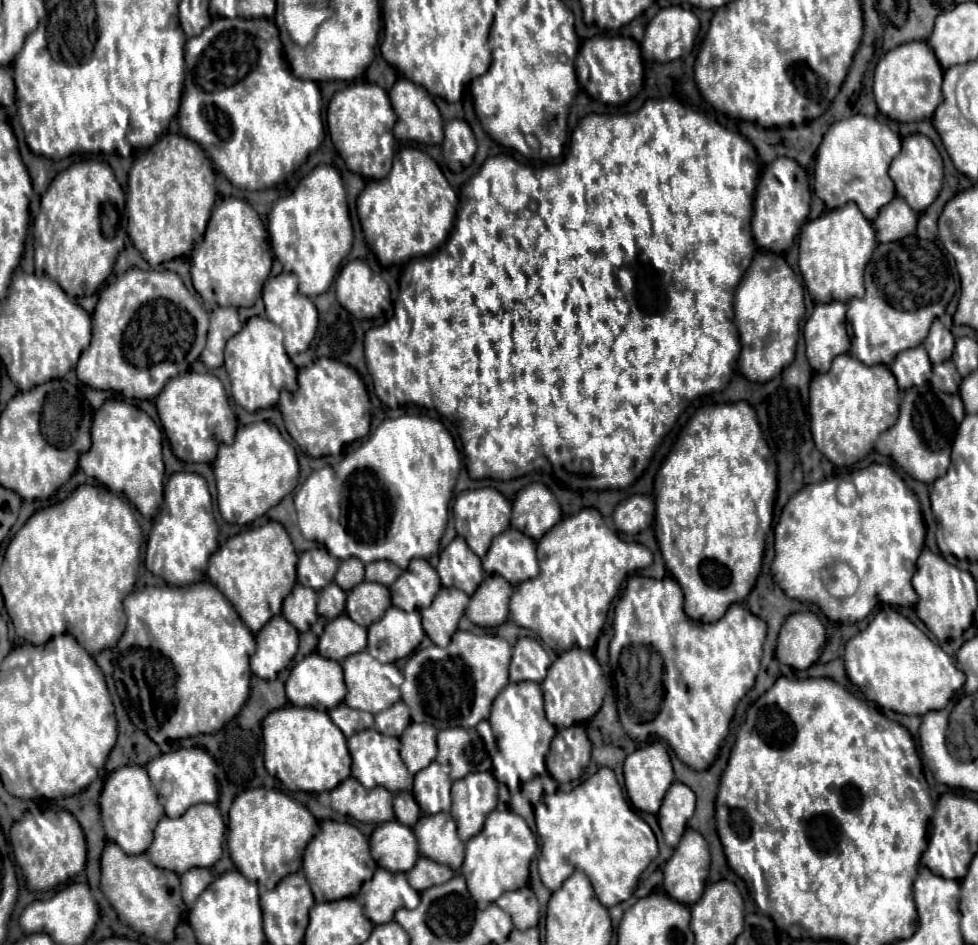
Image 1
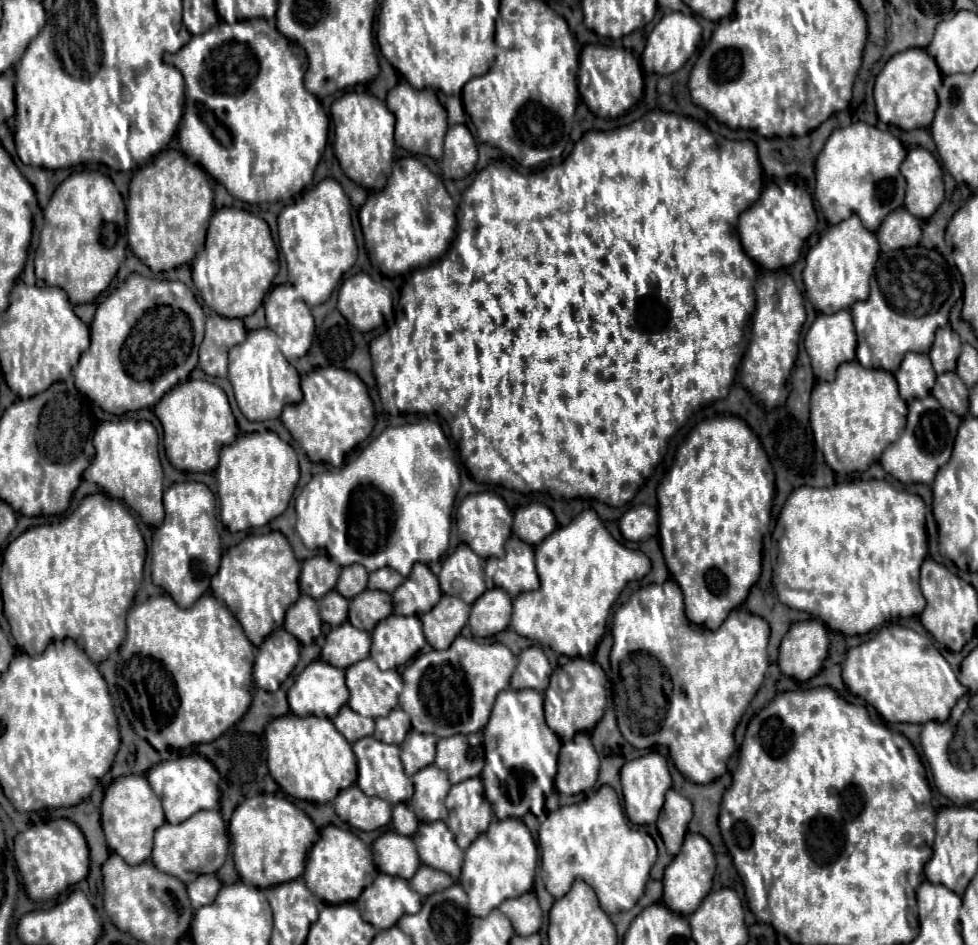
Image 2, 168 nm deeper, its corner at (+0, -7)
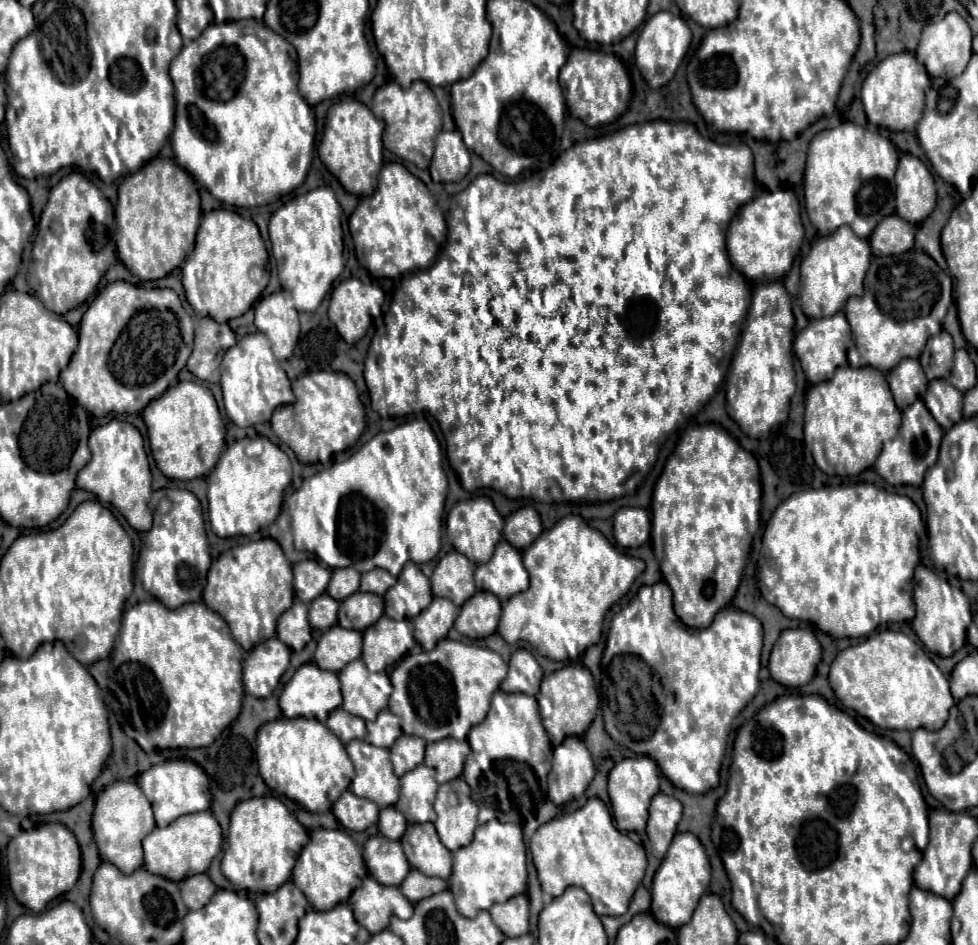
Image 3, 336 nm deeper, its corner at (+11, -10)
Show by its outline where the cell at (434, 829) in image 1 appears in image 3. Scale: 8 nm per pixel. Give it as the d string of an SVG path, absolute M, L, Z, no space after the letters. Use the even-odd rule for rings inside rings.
M432 822L410 824L400 842L412 868L444 880L450 876L452 852L440 842Z

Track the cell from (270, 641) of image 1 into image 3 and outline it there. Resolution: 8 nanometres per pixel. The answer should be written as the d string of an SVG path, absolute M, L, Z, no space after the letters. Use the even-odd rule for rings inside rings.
M268 638L244 656L243 687L246 694L266 698L278 686L280 676L290 664L290 650L278 638Z

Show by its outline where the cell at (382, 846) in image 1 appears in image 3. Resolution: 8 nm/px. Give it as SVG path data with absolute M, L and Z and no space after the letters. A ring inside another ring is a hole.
M380 834L366 840L364 862L368 874L386 886L400 886L400 882L406 878L410 870L400 842L388 840Z

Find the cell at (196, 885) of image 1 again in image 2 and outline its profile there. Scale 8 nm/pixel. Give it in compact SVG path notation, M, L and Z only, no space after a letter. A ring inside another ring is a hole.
M199 875L199 879L191 881L187 885L187 893L189 893L193 909L199 909L207 903L213 903L219 889L221 889L221 881L215 875Z

